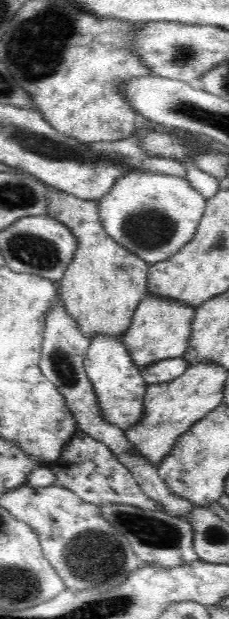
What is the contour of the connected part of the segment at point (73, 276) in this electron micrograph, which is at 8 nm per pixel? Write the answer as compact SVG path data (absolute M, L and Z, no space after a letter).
M47 186L47 217L68 226L77 239L77 248L65 276L58 284L66 311L79 325L81 334L91 340L99 333L124 336L141 299L148 293L149 264L128 251L109 235L100 220L100 202L85 201Z

